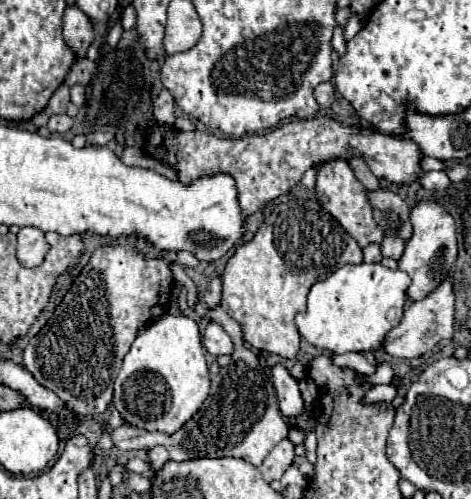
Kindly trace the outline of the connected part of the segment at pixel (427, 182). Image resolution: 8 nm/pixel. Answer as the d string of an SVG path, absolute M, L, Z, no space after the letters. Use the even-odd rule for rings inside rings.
M428 171L428 173L424 173L420 177L420 185L424 189L428 189L428 191L436 191L436 189L442 191L442 189L446 189L450 185L450 179L448 179L448 175L444 171Z

